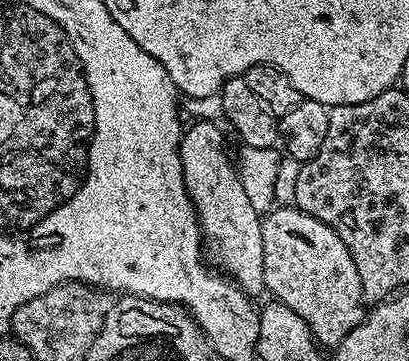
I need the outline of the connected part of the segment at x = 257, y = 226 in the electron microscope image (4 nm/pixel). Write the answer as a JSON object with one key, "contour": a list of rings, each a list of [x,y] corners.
{"contour":[[[196,122],[191,127],[190,125],[183,131],[181,144],[178,145],[178,151],[180,152],[181,158],[181,170],[184,172],[184,182],[186,191],[190,194],[190,200],[197,212],[198,223],[202,229],[203,237],[208,245],[208,252],[210,252],[211,261],[213,260],[220,266],[218,267],[225,275],[228,275],[237,285],[241,287],[243,291],[248,296],[255,296],[254,294],[263,293],[265,286],[263,284],[264,276],[264,242],[263,242],[263,230],[262,230],[262,221],[261,215],[259,215],[256,210],[253,208],[252,204],[249,203],[248,196],[245,195],[244,186],[240,182],[238,176],[237,167],[234,165],[233,159],[228,158],[225,153],[224,144],[222,142],[222,132],[221,130],[212,122]]]}

